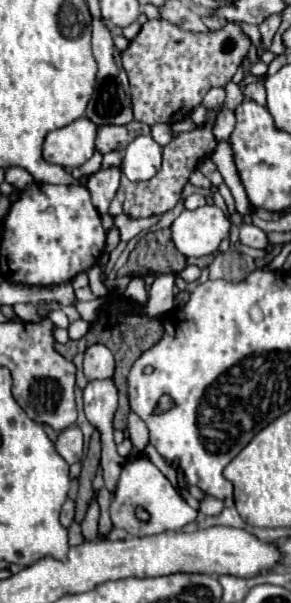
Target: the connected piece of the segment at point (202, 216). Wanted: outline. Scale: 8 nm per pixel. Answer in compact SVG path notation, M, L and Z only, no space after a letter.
M206 204L196 210L184 210L170 230L174 246L184 256L206 256L214 254L230 234L230 220L220 208Z

